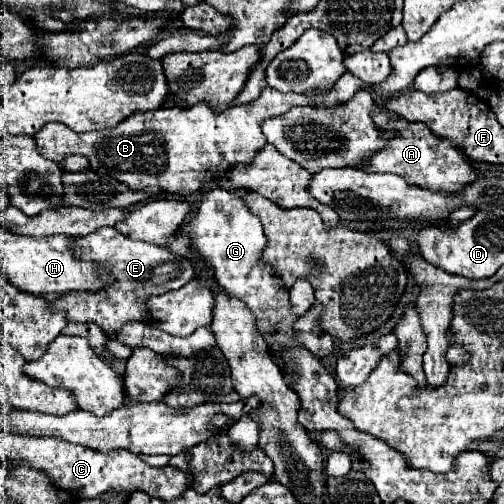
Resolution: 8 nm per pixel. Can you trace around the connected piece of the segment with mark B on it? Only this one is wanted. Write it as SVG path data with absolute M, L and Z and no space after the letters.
M345 73L333 87L333 91L329 91L325 97L307 97L307 95L295 95L295 93L279 93L271 87L263 89L263 93L259 95L257 101L247 103L247 105L239 105L239 107L229 107L223 113L215 115L211 105L193 105L189 109L181 109L177 105L173 107L159 107L153 111L145 111L145 113L133 113L131 117L127 117L127 121L121 121L119 125L111 127L111 129L99 129L99 131L89 131L89 133L75 133L71 129L67 129L65 125L59 123L47 123L39 133L35 133L35 143L37 149L43 157L47 157L49 161L57 161L57 165L69 157L69 155L83 155L89 159L89 169L115 177L117 181L121 181L123 185L127 185L129 189L147 189L147 187L159 187L165 193L175 193L175 195L191 195L195 191L199 191L199 187L203 185L205 179L213 177L213 175L221 175L227 173L229 169L233 169L239 163L249 163L255 153L267 143L261 131L261 121L267 117L275 117L275 115L283 115L291 109L291 105L325 105L325 107L333 107L335 103L343 103L347 99L353 97L355 91L367 87L361 79L353 77L351 73Z

